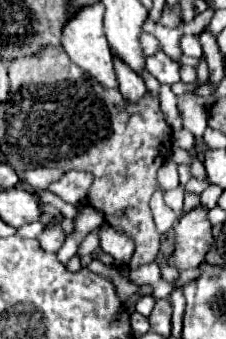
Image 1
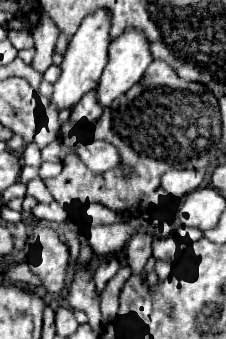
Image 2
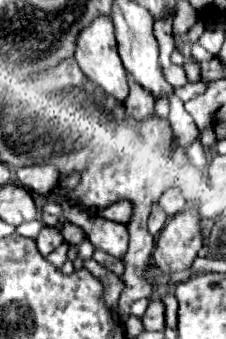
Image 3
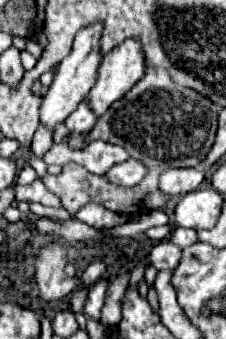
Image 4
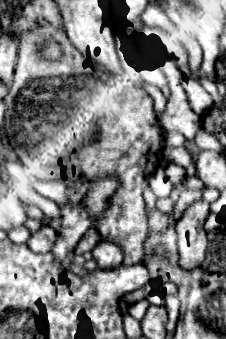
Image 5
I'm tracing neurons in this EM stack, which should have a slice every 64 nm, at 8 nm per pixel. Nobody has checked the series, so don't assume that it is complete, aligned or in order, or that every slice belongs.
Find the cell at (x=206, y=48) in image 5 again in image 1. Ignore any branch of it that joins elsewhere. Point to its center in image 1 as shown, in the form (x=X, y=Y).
(x=221, y=18)

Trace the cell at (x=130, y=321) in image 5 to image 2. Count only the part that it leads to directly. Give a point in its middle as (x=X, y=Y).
(x=83, y=337)

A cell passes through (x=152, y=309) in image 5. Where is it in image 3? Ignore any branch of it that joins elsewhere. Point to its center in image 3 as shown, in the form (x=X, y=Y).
(x=153, y=320)

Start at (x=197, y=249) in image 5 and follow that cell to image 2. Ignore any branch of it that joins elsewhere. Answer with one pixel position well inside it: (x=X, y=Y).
(x=48, y=256)

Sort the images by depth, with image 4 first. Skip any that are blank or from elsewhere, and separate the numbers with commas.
4, 2, 3, 1, 5

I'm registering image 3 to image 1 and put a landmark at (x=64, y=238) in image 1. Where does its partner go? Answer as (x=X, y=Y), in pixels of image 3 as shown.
(x=58, y=235)

